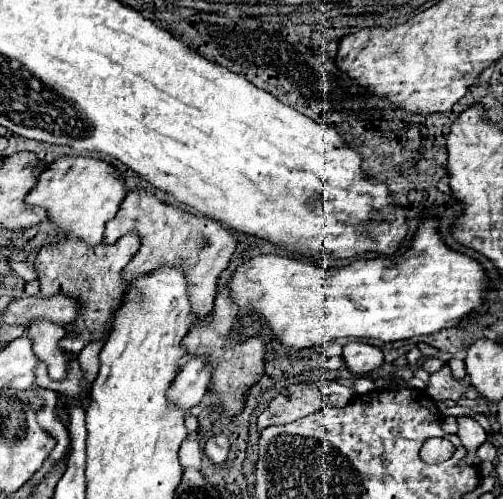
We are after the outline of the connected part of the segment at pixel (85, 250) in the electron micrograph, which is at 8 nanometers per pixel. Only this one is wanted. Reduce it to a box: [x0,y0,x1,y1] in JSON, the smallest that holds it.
[35,235,139,353]

